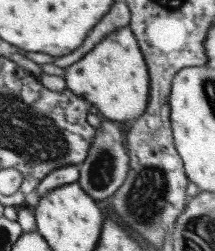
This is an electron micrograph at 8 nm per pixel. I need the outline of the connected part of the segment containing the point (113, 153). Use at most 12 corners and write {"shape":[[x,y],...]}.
{"shape":[[101,118],[76,181],[109,197],[129,170],[124,129]]}

